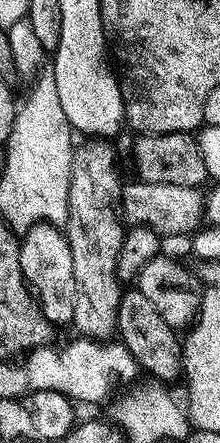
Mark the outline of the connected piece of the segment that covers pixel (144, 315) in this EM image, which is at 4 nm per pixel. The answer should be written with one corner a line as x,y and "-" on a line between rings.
127,288
119,296
119,325
117,338
133,356
138,369
148,370
152,379
163,384
171,384
175,377
180,377
183,369
181,338
177,330
165,322
161,313
153,308
148,297
137,288

